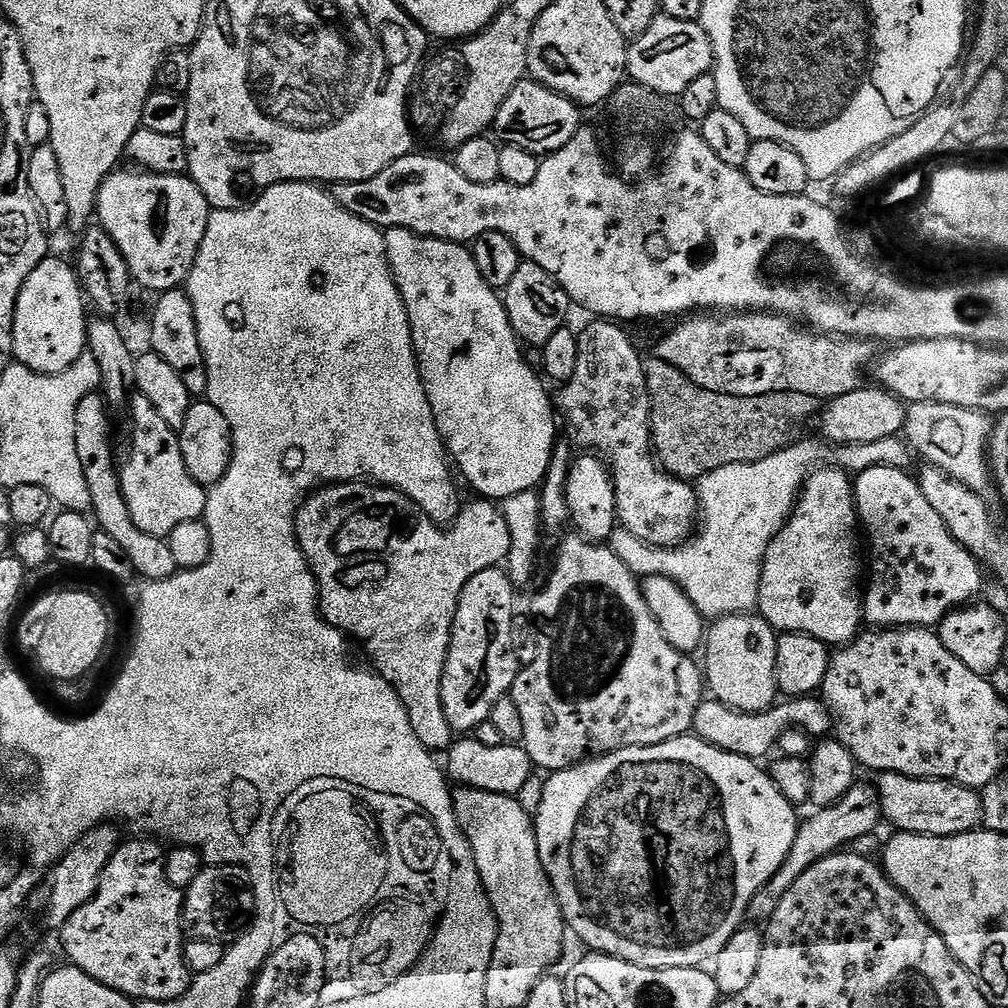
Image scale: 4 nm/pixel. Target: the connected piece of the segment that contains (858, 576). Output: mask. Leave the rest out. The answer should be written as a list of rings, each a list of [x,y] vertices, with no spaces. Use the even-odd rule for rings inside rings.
[[[820,466],[808,473],[796,498],[796,506],[792,510],[792,515],[784,521],[780,531],[770,542],[770,546],[764,555],[764,565],[762,566],[762,578],[760,579],[760,602],[758,605],[759,615],[770,627],[776,629],[777,633],[801,632],[810,634],[818,638],[829,646],[843,646],[850,644],[856,638],[862,628],[862,592],[856,583],[862,580],[862,560],[856,557],[856,532],[858,536],[858,517],[856,515],[856,497],[854,495],[854,484],[849,473],[844,469],[835,466]]]

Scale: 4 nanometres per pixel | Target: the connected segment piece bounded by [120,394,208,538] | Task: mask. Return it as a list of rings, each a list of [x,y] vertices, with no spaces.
[[[136,394],[131,397],[132,408],[132,449],[128,452],[128,461],[123,461],[120,468],[120,485],[122,494],[126,498],[126,506],[130,506],[130,518],[134,518],[134,526],[151,536],[167,538],[174,530],[174,526],[182,526],[182,522],[190,522],[203,517],[204,507],[208,501],[205,485],[194,479],[186,470],[186,462],[182,458],[180,437],[177,429],[171,428],[150,406],[150,398]]]

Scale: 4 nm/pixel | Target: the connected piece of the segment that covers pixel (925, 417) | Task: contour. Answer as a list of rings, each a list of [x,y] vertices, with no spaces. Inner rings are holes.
[[[927,400],[924,404],[914,404],[907,409],[903,435],[917,457],[925,456],[923,459],[927,463],[941,468],[950,474],[950,478],[962,482],[974,492],[984,494],[990,488],[988,438],[993,427],[993,417],[987,412]]]

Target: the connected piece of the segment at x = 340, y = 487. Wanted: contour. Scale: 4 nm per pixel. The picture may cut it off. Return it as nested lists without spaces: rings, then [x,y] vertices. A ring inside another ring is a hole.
[[[349,482],[347,484],[330,484],[321,487],[311,493],[308,499],[300,506],[296,514],[296,541],[304,552],[312,566],[312,572],[316,576],[316,582],[320,590],[320,606],[322,615],[328,623],[335,626],[345,636],[356,640],[364,647],[364,652],[369,656],[371,667],[398,694],[398,698],[406,706],[410,726],[414,726],[414,734],[433,754],[447,753],[454,743],[454,733],[450,722],[446,722],[446,710],[442,710],[442,674],[448,657],[448,647],[452,641],[452,627],[454,626],[454,614],[458,610],[458,602],[466,582],[474,578],[474,574],[482,574],[482,570],[503,565],[510,554],[510,526],[506,526],[506,518],[503,511],[493,501],[487,498],[476,498],[473,504],[465,503],[451,526],[441,527],[435,524],[428,515],[419,508],[406,494],[402,494],[396,488],[389,488],[375,482]]]

